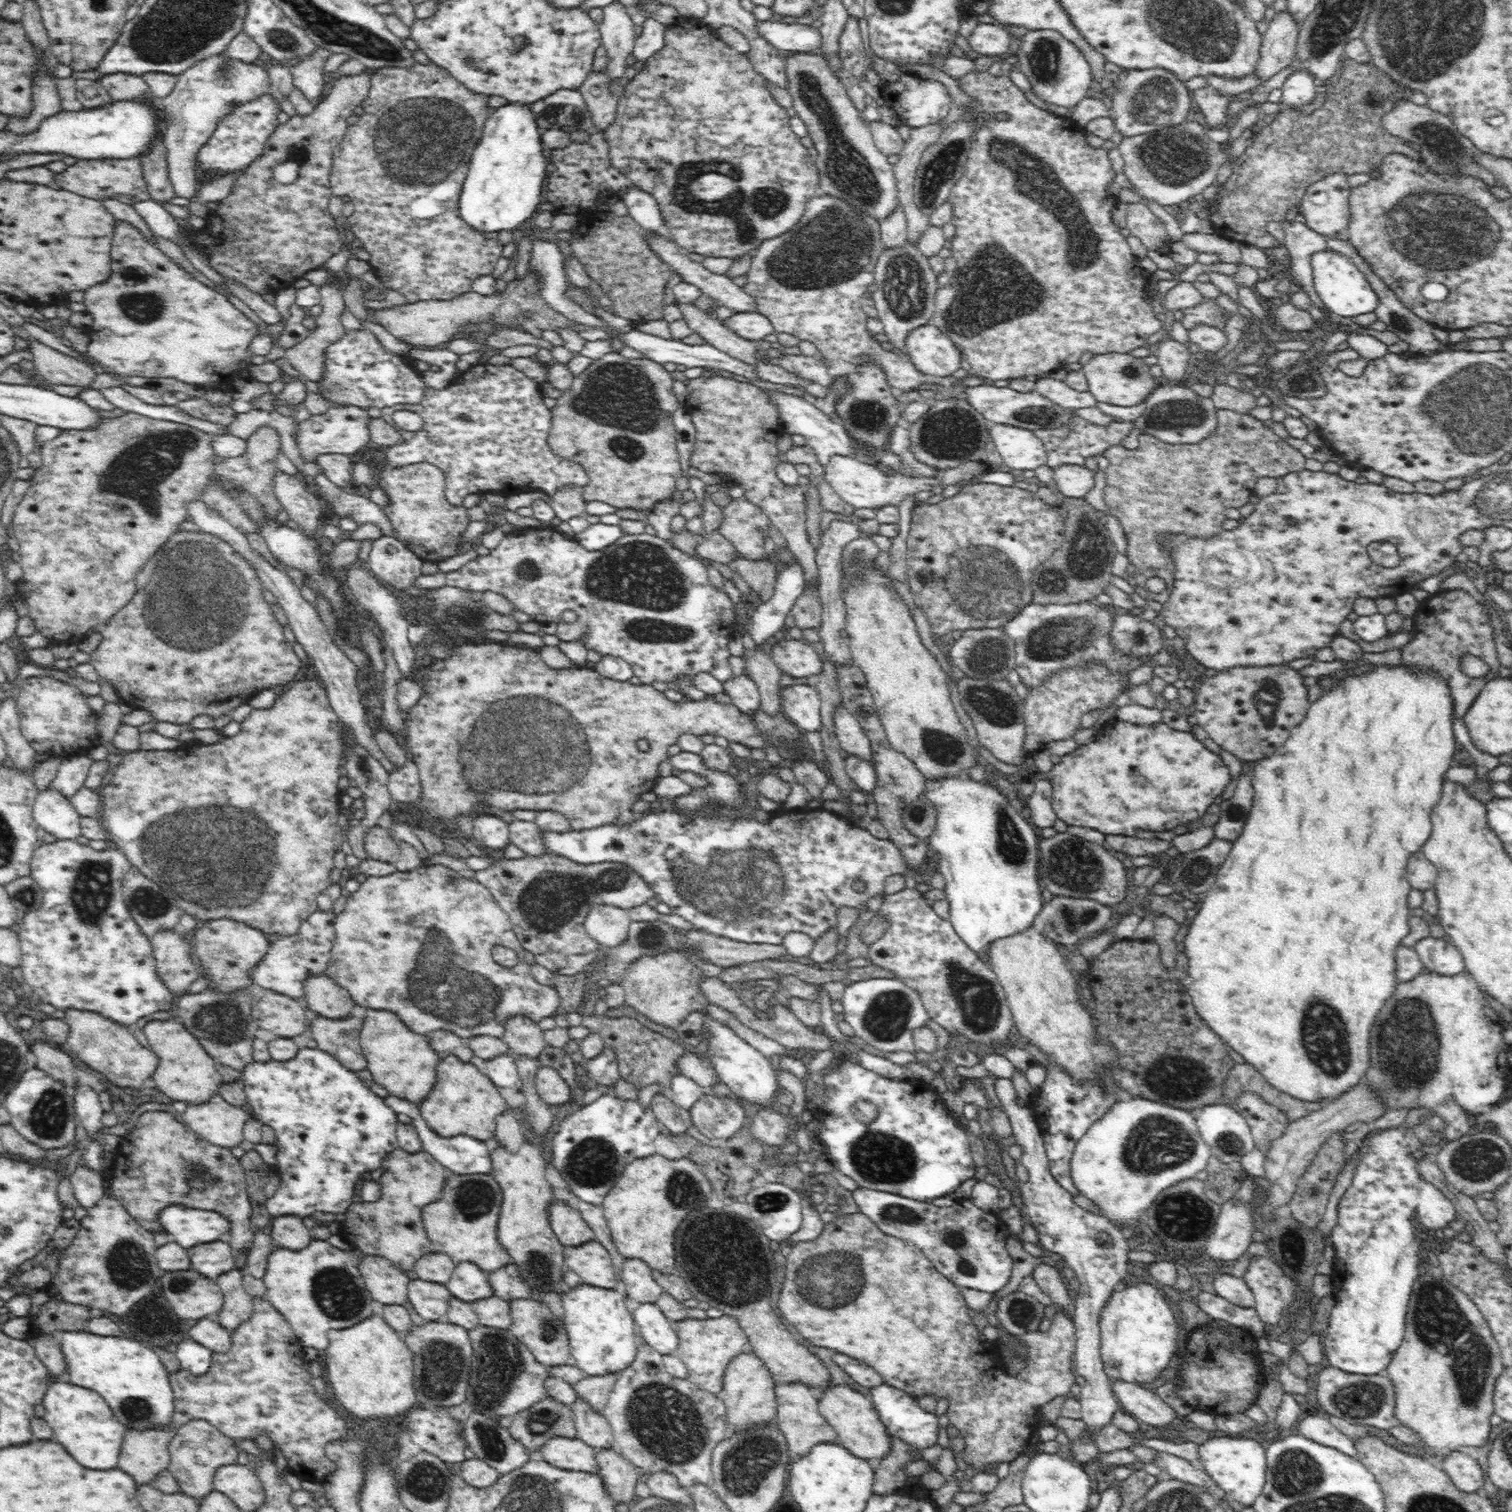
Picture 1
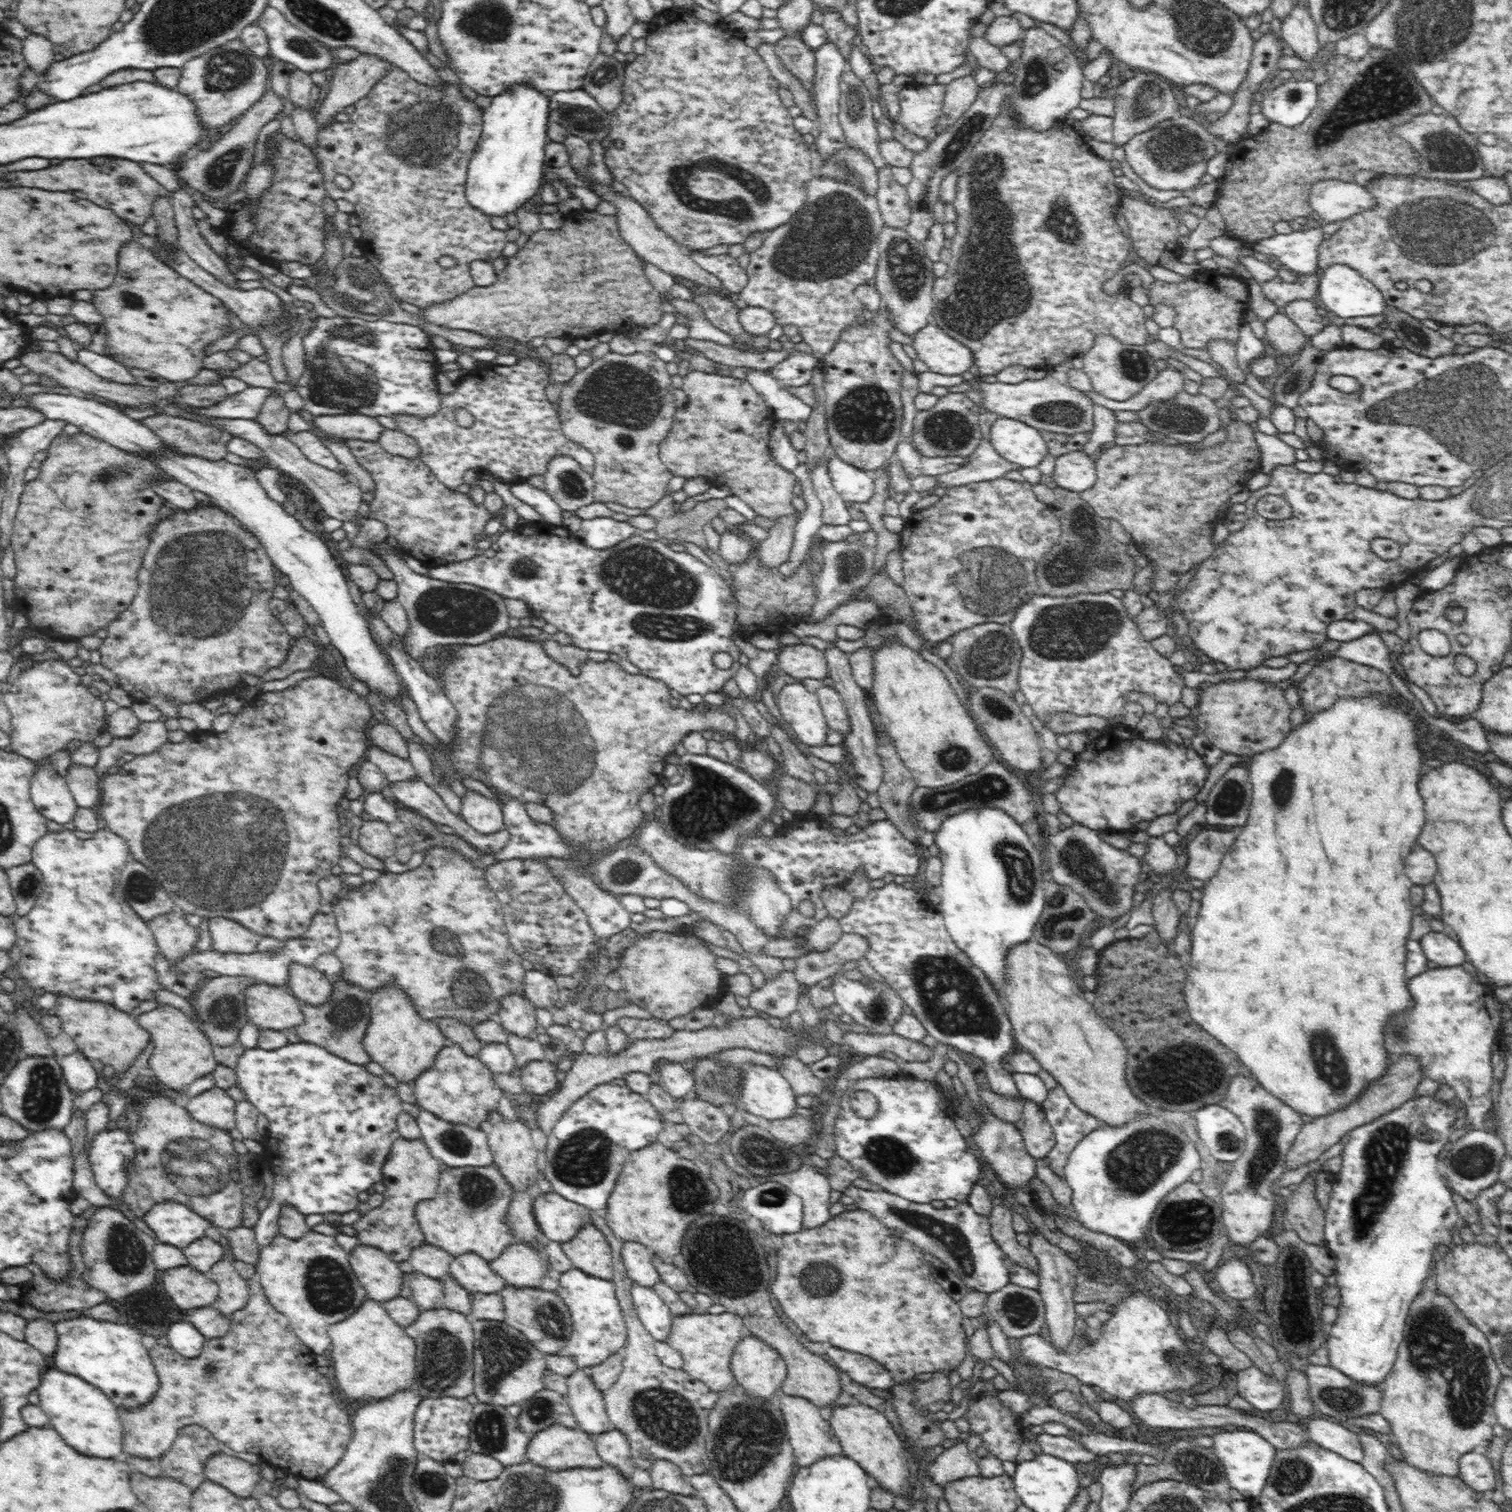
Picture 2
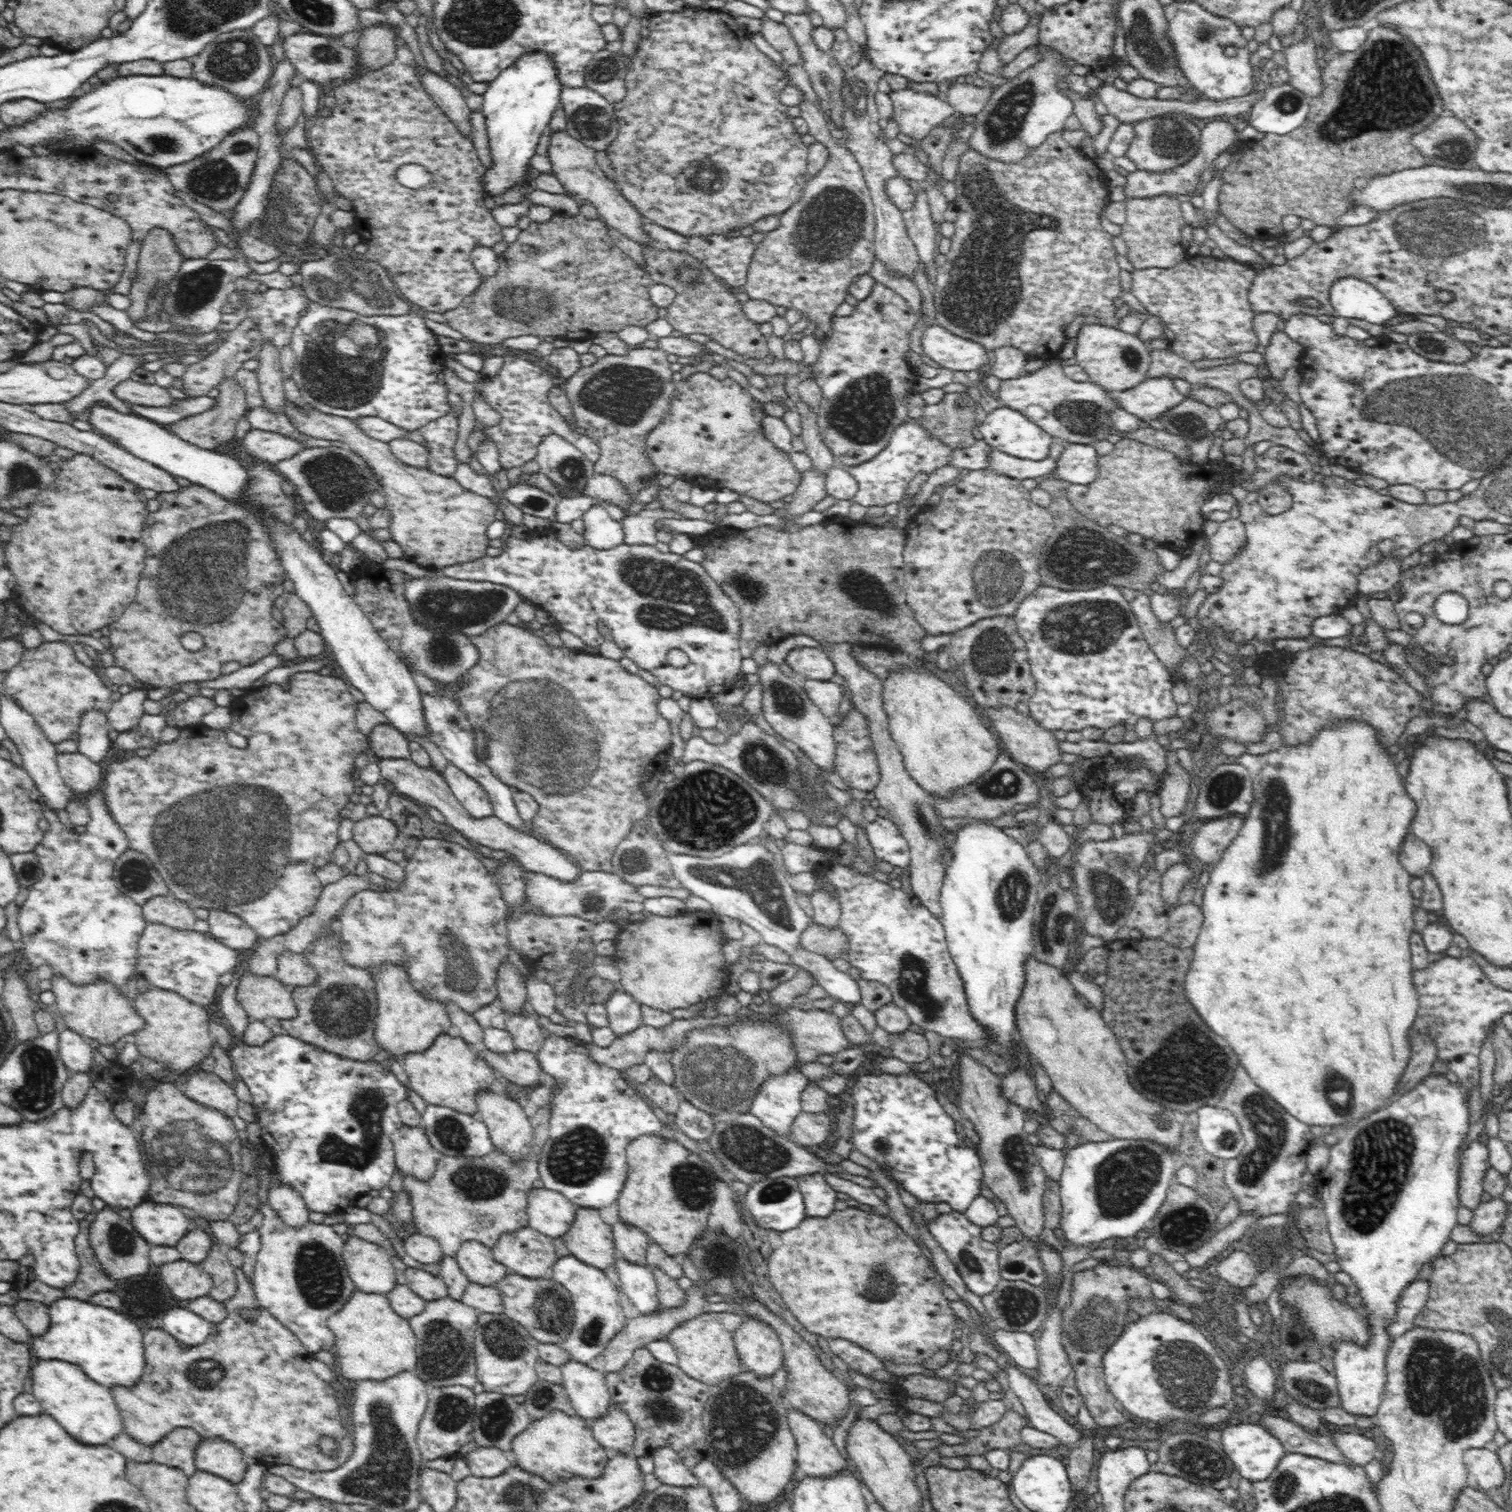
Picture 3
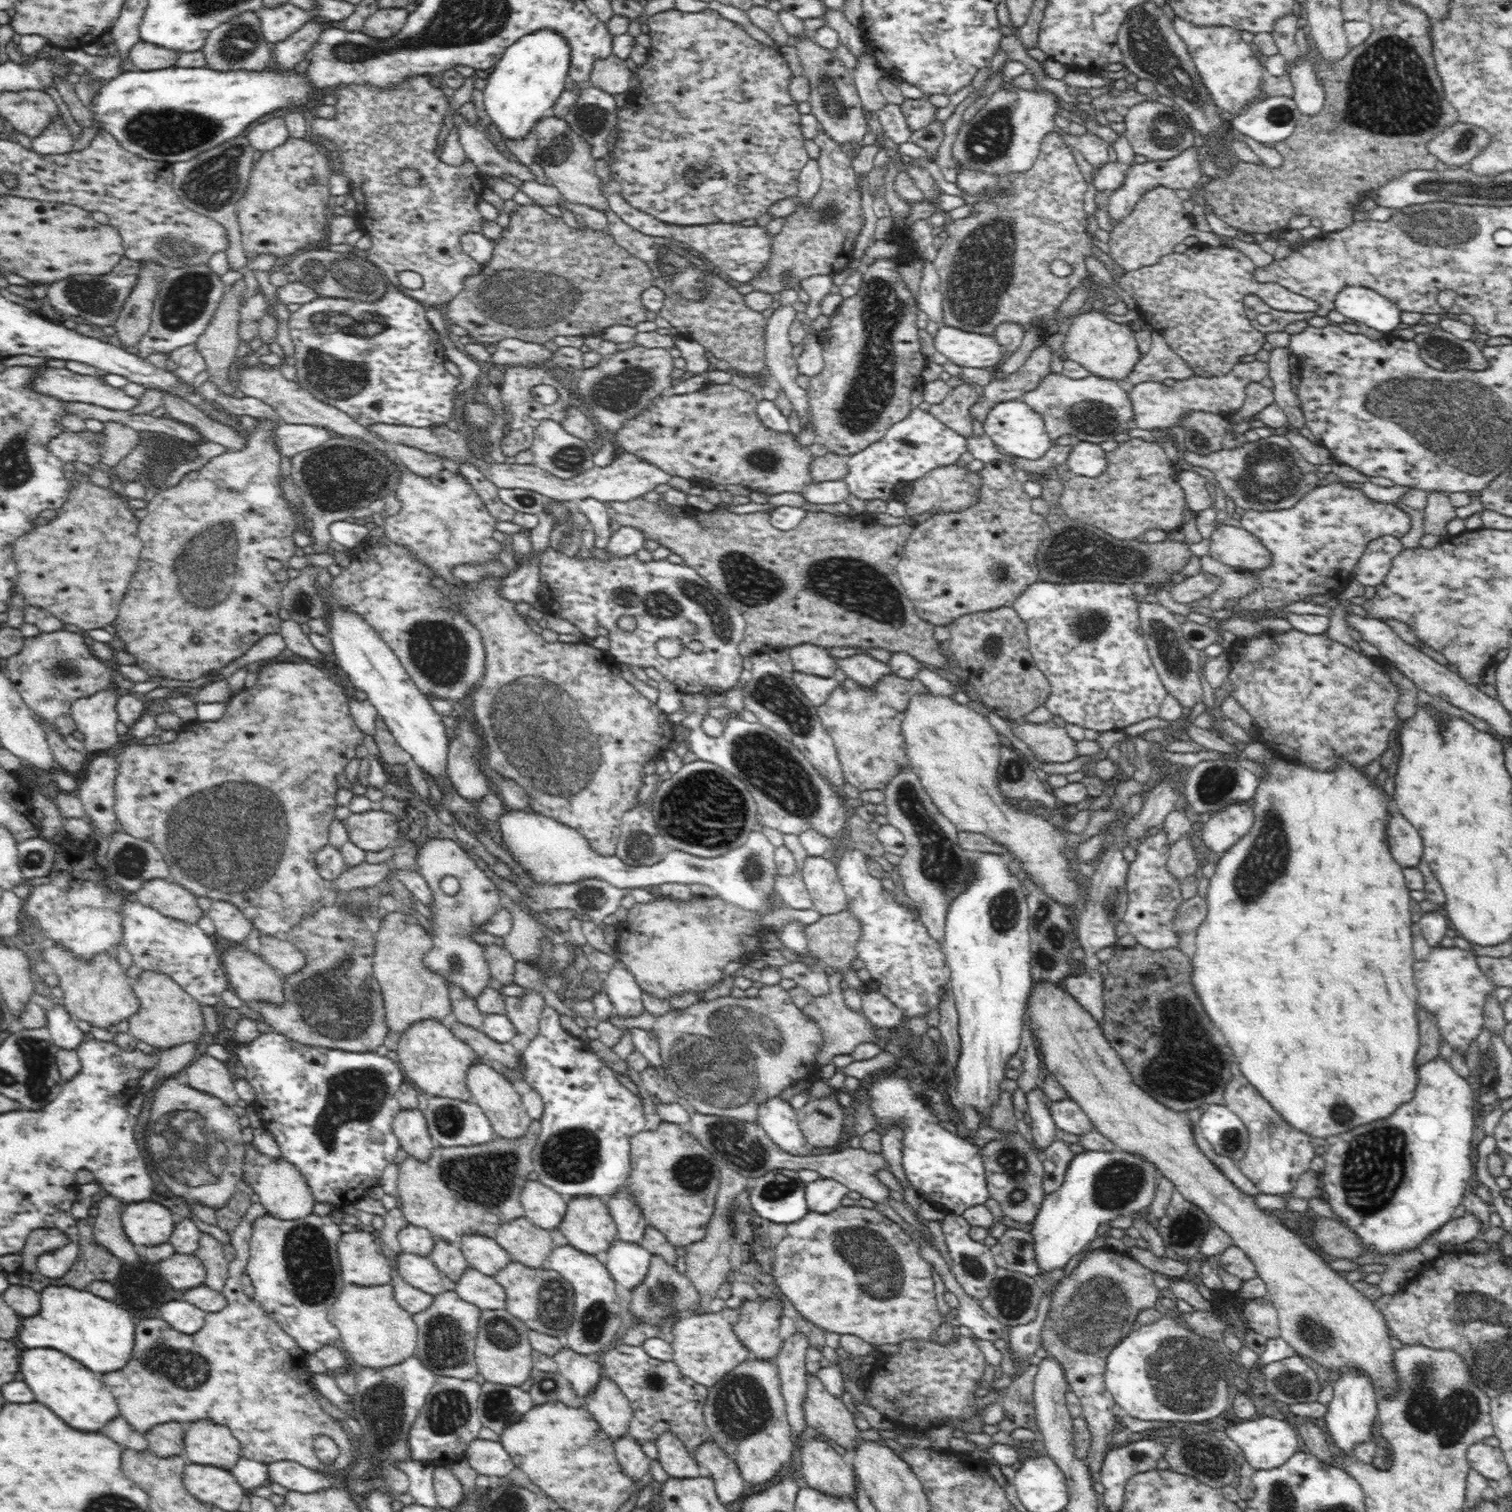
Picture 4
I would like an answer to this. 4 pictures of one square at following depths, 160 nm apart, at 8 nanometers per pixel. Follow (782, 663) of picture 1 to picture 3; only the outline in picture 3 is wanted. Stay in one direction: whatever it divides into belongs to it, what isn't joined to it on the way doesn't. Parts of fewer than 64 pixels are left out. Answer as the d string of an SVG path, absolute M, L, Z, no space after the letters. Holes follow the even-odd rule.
M796 648L787 654L785 662L807 679L829 681L836 673L832 659L818 648Z

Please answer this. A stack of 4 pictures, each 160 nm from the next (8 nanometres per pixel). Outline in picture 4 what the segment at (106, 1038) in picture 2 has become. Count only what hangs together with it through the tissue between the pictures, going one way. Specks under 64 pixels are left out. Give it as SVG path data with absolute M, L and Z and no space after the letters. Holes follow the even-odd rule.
M48 948L47 951L42 950L42 952L42 958L54 966L56 976L64 980L60 982L60 988L64 990L64 1006L70 1016L86 1020L100 1028L108 1028L126 1018L132 1019L140 1010L137 996L131 988L132 981L118 964L118 959L100 960L96 968L80 968L76 966L76 960L72 960L72 956L64 956L64 952L56 952L56 948Z

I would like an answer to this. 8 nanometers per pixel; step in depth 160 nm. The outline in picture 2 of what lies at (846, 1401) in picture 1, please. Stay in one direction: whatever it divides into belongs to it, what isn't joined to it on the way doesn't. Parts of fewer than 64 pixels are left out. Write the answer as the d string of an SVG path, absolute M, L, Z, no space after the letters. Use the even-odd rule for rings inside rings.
M862 1403L856 1406L840 1406L840 1408L834 1408L832 1420L829 1420L829 1423L840 1441L844 1456L852 1458L858 1465L863 1466L867 1474L894 1497L908 1493L911 1471L906 1446L903 1440L894 1434L895 1430L891 1422L879 1409Z

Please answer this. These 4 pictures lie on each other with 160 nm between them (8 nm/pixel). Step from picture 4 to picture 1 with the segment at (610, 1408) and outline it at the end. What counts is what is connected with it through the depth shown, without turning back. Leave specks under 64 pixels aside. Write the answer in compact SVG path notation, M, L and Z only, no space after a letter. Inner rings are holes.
M610 1447L607 1451L599 1451L597 1461L602 1485L606 1495L610 1497L613 1506L618 1503L632 1503L635 1496L636 1484L641 1474L628 1460L618 1455L616 1449Z

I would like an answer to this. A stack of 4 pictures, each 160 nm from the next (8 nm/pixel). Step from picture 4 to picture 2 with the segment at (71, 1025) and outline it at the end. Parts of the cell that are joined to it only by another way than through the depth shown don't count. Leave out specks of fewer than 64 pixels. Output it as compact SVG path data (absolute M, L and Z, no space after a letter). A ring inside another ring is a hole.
M76 1050L72 1054L66 1054L66 1056L60 1056L60 1059L57 1061L62 1067L68 1086L74 1092L82 1094L91 1088L97 1088L97 1070L81 1055L80 1050Z

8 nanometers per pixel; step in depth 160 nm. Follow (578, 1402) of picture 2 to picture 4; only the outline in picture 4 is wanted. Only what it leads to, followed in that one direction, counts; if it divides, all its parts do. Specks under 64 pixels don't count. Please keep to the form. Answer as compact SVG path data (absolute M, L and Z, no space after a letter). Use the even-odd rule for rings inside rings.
M562 1347L553 1359L558 1363L560 1375L568 1379L577 1400L583 1406L584 1400L598 1388L601 1380L599 1362L592 1361L588 1355L576 1354L576 1351Z

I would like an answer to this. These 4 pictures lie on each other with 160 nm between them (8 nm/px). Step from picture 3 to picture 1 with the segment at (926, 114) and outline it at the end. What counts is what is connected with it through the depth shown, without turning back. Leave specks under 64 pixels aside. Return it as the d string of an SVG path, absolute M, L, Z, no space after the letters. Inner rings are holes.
M904 74L897 82L886 84L882 92L886 105L896 112L902 124L911 128L934 124L944 119L952 102L944 84L936 80L925 80L912 74Z

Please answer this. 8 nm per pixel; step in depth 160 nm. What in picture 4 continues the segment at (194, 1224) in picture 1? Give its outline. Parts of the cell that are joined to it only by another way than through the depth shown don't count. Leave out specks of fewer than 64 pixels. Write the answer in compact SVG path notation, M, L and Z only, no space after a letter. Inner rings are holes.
M151 1200L123 1207L123 1229L137 1248L168 1243L179 1220L164 1205Z

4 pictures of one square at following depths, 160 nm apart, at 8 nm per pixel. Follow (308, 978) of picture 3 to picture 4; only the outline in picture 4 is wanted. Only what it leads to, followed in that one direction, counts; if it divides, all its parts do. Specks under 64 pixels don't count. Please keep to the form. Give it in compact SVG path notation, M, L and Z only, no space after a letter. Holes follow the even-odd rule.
M262 935L261 956L283 977L298 972L305 965L305 956L282 935Z

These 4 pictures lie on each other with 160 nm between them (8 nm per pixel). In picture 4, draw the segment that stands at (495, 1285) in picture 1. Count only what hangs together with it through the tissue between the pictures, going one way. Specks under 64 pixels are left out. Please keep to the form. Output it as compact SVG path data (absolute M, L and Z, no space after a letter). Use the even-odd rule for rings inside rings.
M525 1216L501 1224L495 1236L512 1261L529 1268L542 1269L555 1247L549 1230L537 1227Z

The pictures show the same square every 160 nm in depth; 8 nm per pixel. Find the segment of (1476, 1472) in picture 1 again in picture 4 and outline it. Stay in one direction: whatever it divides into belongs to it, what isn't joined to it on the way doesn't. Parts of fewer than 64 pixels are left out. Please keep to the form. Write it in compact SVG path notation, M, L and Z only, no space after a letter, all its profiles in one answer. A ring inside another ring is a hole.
M1484 1442L1471 1444L1466 1452L1469 1466L1488 1480L1499 1481L1509 1475L1508 1464L1500 1447Z

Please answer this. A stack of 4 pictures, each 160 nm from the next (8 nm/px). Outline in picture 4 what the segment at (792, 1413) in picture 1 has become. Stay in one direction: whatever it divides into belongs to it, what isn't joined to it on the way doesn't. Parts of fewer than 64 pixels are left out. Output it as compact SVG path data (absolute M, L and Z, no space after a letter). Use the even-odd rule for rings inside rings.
M806 1442L802 1448L802 1483L835 1496L856 1497L857 1477L852 1466L826 1442Z

